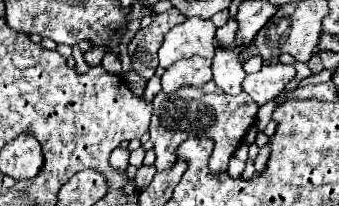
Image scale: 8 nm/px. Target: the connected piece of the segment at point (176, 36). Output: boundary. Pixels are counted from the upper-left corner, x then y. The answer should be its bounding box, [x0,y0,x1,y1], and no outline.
[158,17,216,69]

